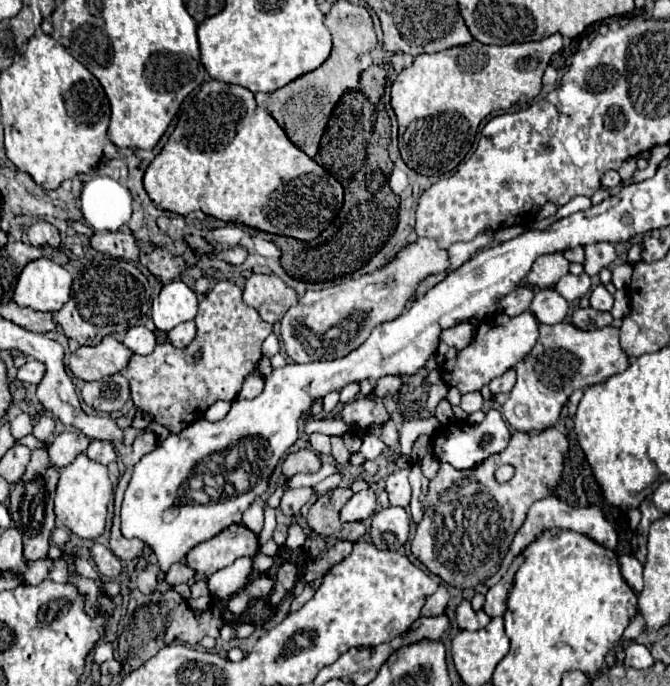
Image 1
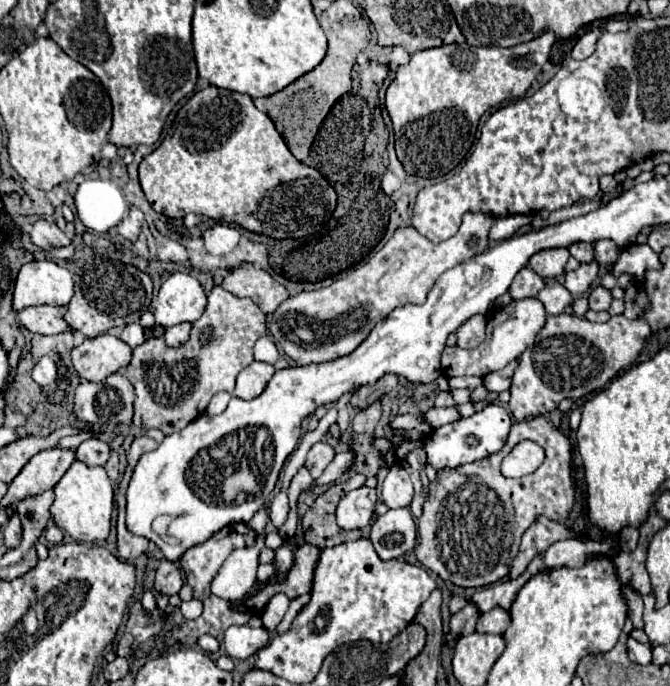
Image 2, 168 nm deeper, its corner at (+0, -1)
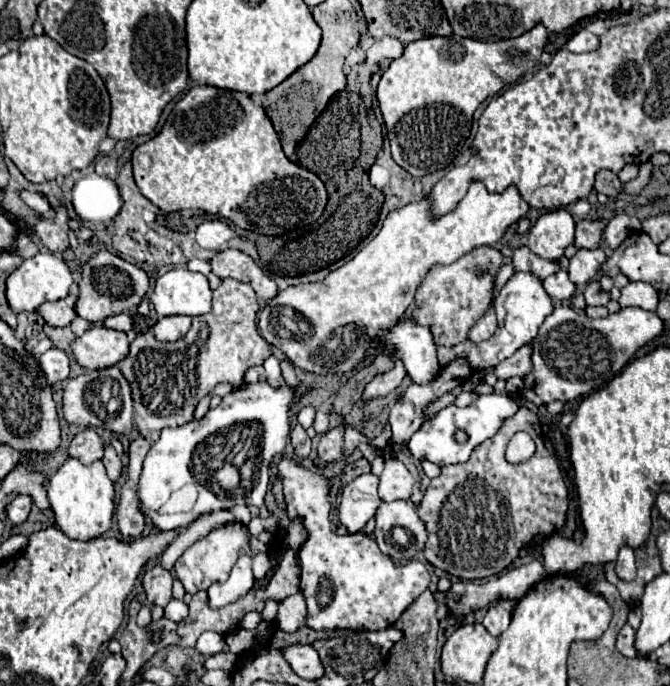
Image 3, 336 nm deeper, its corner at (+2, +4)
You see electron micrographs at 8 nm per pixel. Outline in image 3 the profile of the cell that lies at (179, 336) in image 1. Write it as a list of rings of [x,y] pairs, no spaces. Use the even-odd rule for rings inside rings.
[[[164,316],[154,324],[152,330],[160,342],[176,342],[186,336],[190,324],[192,324],[190,316]]]

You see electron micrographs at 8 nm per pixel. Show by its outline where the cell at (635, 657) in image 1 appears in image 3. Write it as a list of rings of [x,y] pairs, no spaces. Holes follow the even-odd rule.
[[[626,624],[616,638],[616,650],[626,656],[626,658],[634,658],[636,656],[636,648],[634,648],[634,628],[630,624]]]

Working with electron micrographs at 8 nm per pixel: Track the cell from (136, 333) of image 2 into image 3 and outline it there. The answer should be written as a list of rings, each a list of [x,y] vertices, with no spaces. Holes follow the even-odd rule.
[[[116,314],[116,316],[110,316],[104,320],[104,326],[106,328],[112,328],[112,330],[122,330],[122,332],[130,332],[132,330],[132,318],[128,314]]]

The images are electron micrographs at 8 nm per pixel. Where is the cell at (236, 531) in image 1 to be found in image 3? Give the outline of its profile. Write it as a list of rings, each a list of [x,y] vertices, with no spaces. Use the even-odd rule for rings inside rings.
[[[232,522],[232,524],[212,530],[208,536],[204,536],[202,540],[198,540],[190,548],[186,548],[186,552],[176,560],[176,564],[174,564],[176,578],[184,584],[188,594],[196,594],[198,590],[208,590],[214,582],[224,582],[228,578],[234,562],[238,560],[238,556],[242,556],[242,554],[252,556],[248,538],[250,538],[250,534],[248,534],[246,526],[240,522]]]

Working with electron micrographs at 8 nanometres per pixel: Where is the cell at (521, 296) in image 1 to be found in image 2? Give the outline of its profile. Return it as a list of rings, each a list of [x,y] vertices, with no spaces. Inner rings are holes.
[[[524,267],[512,287],[510,287],[510,297],[516,301],[516,299],[528,299],[528,297],[536,297],[538,291],[544,287],[544,279],[538,277],[530,267]]]

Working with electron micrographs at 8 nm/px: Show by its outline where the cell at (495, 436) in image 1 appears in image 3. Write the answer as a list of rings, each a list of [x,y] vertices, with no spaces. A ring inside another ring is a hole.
[[[504,392],[482,394],[474,404],[468,404],[464,408],[448,404],[432,420],[424,422],[418,432],[412,434],[412,438],[408,440],[408,452],[418,460],[426,458],[438,466],[466,462],[470,458],[470,452],[480,442],[492,438],[500,430],[502,422],[510,418],[516,410],[518,410],[516,400]]]

